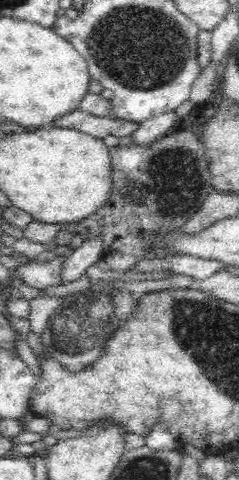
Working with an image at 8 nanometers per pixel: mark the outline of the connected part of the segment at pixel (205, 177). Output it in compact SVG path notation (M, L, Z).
M191 130L174 131L146 146L117 146L109 148L112 166L112 184L106 196L106 202L98 206L92 214L78 222L45 223L32 220L23 229L23 236L47 245L55 238L60 228L73 234L82 232L90 238L94 234L103 234L103 258L112 271L128 271L140 258L148 253L148 243L152 232L166 232L180 228L206 200L206 194L212 190L211 172L205 144L201 137Z

